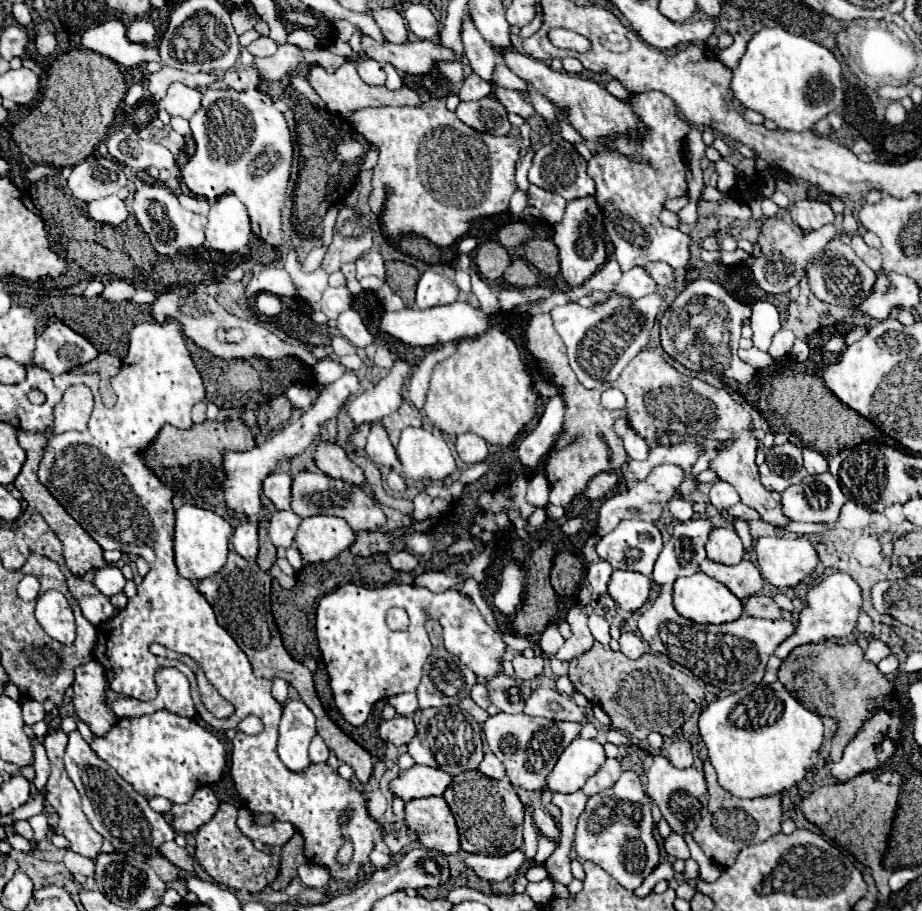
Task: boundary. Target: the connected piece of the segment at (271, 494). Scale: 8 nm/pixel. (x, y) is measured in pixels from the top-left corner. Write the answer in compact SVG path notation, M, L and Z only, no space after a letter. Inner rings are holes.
M271 473L263 479L263 495L275 505L275 509L289 509L291 499L291 475Z

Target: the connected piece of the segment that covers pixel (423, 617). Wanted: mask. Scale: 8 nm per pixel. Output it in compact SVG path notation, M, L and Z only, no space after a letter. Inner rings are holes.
M349 583L319 599L317 639L329 673L333 701L347 723L359 727L367 721L379 699L419 687L423 665L431 653L429 635L425 631L429 619L441 623L445 631L445 649L455 653L477 677L493 679L499 673L507 645L483 619L477 605L455 589L433 593L405 583L379 589L365 589ZM389 607L403 607L407 611L409 627L405 631L391 631L387 627L385 613Z

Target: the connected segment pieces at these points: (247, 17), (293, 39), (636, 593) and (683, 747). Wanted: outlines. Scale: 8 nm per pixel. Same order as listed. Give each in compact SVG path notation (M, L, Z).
M241 5L241 7L237 7L237 9L233 9L231 12L231 22L232 25L235 25L235 32L240 36L247 29L251 29L257 23L257 19L247 11L245 5Z
M295 29L289 33L289 43L291 45L297 45L297 47L303 47L303 49L317 49L317 39L313 37L313 33L305 31L305 29Z
M615 569L609 581L609 595L625 611L637 611L649 597L651 579L635 571Z
M681 739L681 741L673 741L669 747L669 761L677 767L677 769L685 769L693 765L693 753L691 753L691 745L689 741Z

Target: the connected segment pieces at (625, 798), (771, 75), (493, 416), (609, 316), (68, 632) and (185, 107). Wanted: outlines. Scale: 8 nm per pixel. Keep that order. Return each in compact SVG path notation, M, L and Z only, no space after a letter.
M623 771L623 775L607 791L589 797L585 811L579 815L575 851L579 859L597 863L625 889L639 887L643 879L657 867L659 845L653 837L651 801L645 797L643 783L635 771Z
M763 27L753 35L737 71L733 69L731 89L743 107L759 111L779 129L789 131L813 129L815 123L835 111L845 97L839 59L827 47L781 27Z
M491 327L481 337L459 341L453 355L435 365L431 375L431 387L429 387L423 409L425 409L425 415L431 419L431 423L437 425L447 435L461 435L471 431L483 437L489 445L509 447L515 441L517 433L535 417L537 397L539 395L527 371L523 349L517 347L509 335L505 335L497 327Z
M609 297L605 305L595 305L593 309L585 309L579 303L567 303L553 307L549 315L553 319L555 331L567 345L569 363L579 383L587 389L595 389L603 383L615 381L621 375L623 367L647 345L659 309L661 301Z
M51 589L43 593L35 607L35 617L45 633L59 643L73 643L75 639L75 618L63 593Z
M173 83L167 89L163 103L165 103L165 111L171 117L179 115L183 119L191 119L191 115L201 107L201 93L197 89L185 87L183 83Z

